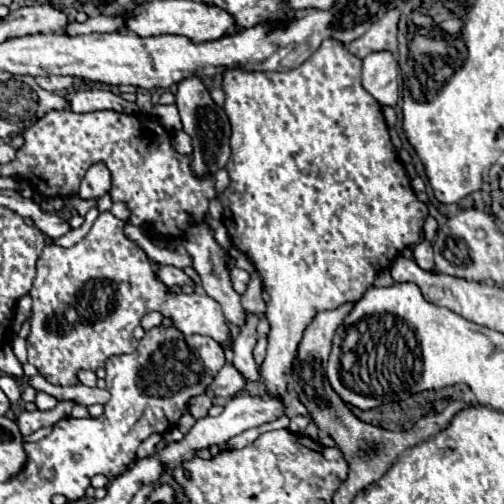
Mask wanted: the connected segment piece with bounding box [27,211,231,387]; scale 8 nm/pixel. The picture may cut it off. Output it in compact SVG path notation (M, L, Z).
M109 211L99 213L91 231L77 245L69 249L59 247L53 241L47 241L43 253L37 259L37 275L33 279L33 287L29 295L33 299L33 311L29 319L31 335L27 339L29 363L35 365L37 371L49 383L63 385L63 387L79 383L77 371L81 369L95 371L103 367L105 361L113 355L133 353L137 349L137 339L133 337L133 329L151 311L159 311L163 317L171 319L175 329L181 331L183 335L199 333L199 335L213 337L217 343L231 341L231 333L223 319L223 311L219 303L205 293L193 291L193 293L177 295L169 291L167 285L161 279L157 279L145 251L123 235L123 221L113 217Z

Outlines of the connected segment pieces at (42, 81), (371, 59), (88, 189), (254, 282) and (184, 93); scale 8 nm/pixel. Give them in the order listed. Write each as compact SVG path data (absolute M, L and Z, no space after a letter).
M53 75L53 77L37 77L35 79L45 91L61 91L61 89L69 89L71 85L73 85L73 77L57 77L57 75Z
M379 51L363 59L361 83L363 89L383 107L395 107L399 99L399 65L393 55Z
M103 163L93 165L81 181L79 195L83 199L99 199L111 191L111 173Z
M251 273L251 281L247 285L247 291L241 295L241 303L247 311L265 311L265 303L261 299L261 277L257 273Z
M187 77L183 81L177 83L177 95L175 95L175 103L183 121L183 131L187 135L191 135L193 139L193 173L195 175L213 175L217 169L225 167L227 159L229 159L229 135L231 135L231 127L229 127L229 119L225 115L225 111L221 107L215 105L215 101L211 99L207 87L203 85L203 81L199 77Z

